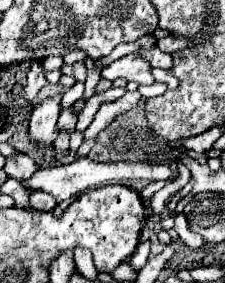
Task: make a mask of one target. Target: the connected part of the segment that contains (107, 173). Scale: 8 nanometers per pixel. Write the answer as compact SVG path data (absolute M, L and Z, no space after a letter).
M79 157L69 165L39 169L29 181L25 181L25 185L33 187L33 189L43 189L45 193L53 195L61 203L73 195L81 195L85 191L91 191L93 187L103 187L103 185L111 185L111 183L125 183L125 181L171 181L177 175L179 173L173 171L169 165L149 165L149 163L137 161L137 159L119 159L119 161L99 163L99 161L93 161L89 157Z

